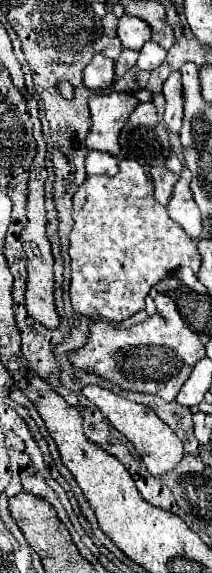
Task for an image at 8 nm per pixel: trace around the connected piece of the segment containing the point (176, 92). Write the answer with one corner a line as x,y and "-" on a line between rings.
174,70
170,78
164,82
164,98
166,98
166,112
164,112
164,122
170,128
170,132
176,132
182,128
182,118
184,118
184,92
182,92
182,74
180,70

